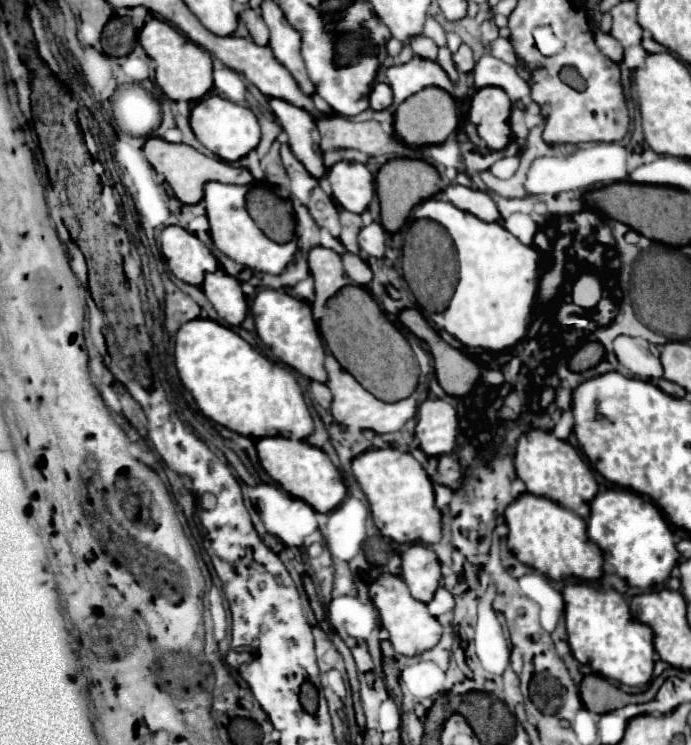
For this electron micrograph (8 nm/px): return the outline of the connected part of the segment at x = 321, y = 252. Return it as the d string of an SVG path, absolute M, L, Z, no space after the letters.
M315 246L309 252L309 268L315 280L315 302L313 302L313 314L319 314L327 302L329 296L333 296L339 288L351 284L349 276L343 270L341 256L323 246Z

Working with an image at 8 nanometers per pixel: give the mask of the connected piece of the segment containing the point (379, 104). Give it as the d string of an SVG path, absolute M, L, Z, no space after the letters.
M377 84L373 88L373 92L369 94L369 102L373 110L385 110L391 106L393 102L393 92L389 88L389 84Z

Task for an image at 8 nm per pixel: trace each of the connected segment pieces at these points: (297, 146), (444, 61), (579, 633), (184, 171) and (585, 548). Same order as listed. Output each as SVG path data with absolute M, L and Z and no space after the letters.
M269 98L269 102L289 136L289 146L293 154L305 164L311 176L321 178L325 172L325 164L319 150L319 132L313 116L305 108L293 106L281 98Z
M439 48L437 62L439 62L439 66L449 74L449 78L455 82L455 80L457 80L457 70L455 70L455 64L453 64L453 58L451 58L449 48Z
M569 584L563 590L565 625L571 654L595 674L627 686L647 686L653 676L653 630L633 620L629 604L615 590L599 592L589 584Z
M149 138L145 142L145 156L151 162L151 166L157 170L157 174L163 174L163 178L167 180L167 184L173 188L175 196L183 204L199 204L203 200L203 188L207 182L223 182L237 186L249 186L255 182L247 168L237 168L219 158L209 158L187 144L171 144L161 138Z
M529 492L521 494L507 510L505 520L509 526L507 546L519 562L539 570L547 578L559 582L575 576L581 580L599 580L603 574L603 552L593 544L585 532L587 524L581 516Z

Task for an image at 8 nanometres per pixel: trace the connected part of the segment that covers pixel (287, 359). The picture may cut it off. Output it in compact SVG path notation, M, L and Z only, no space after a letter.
M261 290L253 300L251 312L255 316L259 338L281 362L315 382L327 382L327 372L323 366L325 352L311 314L311 306L307 302L293 298L283 290Z

